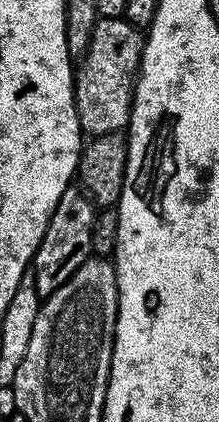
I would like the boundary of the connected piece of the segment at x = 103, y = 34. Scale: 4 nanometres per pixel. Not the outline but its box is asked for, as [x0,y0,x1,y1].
[74,16,143,137]

